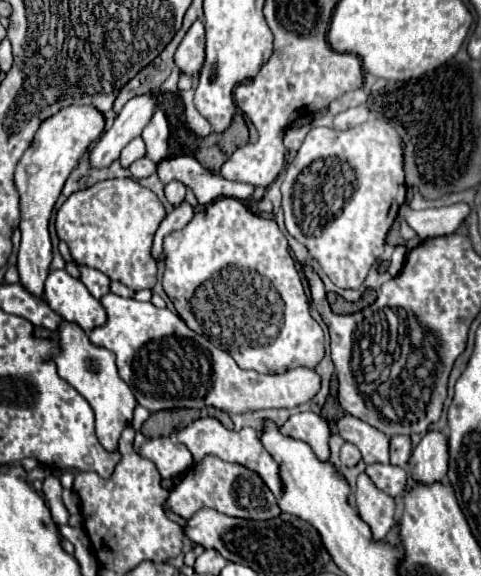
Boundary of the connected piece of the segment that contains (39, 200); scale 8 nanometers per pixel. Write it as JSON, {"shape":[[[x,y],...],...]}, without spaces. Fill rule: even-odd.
{"shape":[[[74,105],[58,111],[42,127],[36,131],[32,145],[26,149],[16,167],[16,187],[20,193],[20,209],[22,209],[22,243],[18,251],[18,273],[20,283],[32,293],[42,297],[44,281],[48,277],[48,265],[52,261],[52,245],[48,233],[48,219],[54,209],[54,203],[64,187],[64,181],[74,171],[90,143],[94,143],[104,131],[104,115],[94,105]]]}

